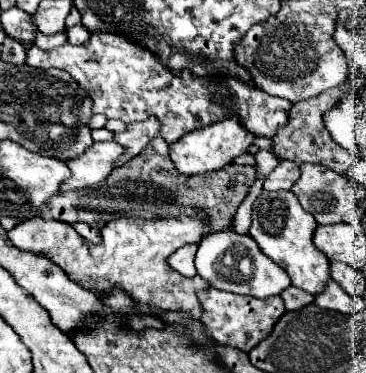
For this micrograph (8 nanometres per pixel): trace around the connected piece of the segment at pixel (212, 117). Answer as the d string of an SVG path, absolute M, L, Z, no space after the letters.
M96 31L86 45L64 43L52 51L42 51L36 45L26 49L26 63L30 67L50 69L62 67L90 97L92 113L102 113L106 119L120 119L122 123L144 121L156 117L160 121L158 137L168 145L176 143L188 131L206 127L214 121L238 117L240 125L254 135L272 137L286 121L292 103L280 97L272 97L236 77L196 77L190 71L174 75L164 67L152 51L132 43L124 35Z

